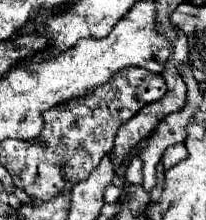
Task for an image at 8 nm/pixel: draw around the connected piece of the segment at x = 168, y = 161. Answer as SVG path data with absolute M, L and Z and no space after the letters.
M177 143L177 145L171 145L165 153L163 153L163 165L165 169L177 165L179 161L183 161L187 157L187 149L183 147L183 143Z

